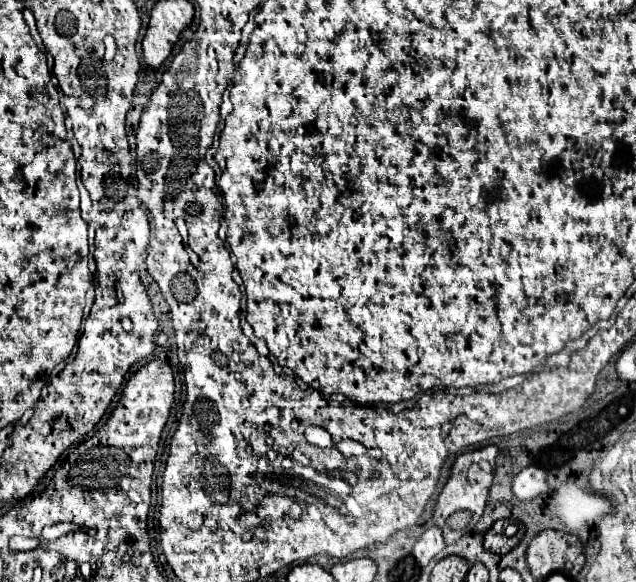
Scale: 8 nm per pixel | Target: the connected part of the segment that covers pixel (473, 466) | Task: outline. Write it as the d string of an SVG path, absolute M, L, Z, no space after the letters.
M486 446L486 448L474 450L474 452L468 452L468 454L462 454L456 458L456 462L452 466L450 480L446 482L442 494L438 496L436 508L434 508L434 522L442 528L448 544L456 542L462 536L460 532L446 528L446 520L450 514L454 514L456 510L470 510L474 514L474 522L482 516L482 512L486 508L486 500L488 500L488 490L490 490L492 478L494 478L492 470L496 468L496 456L498 456L498 446Z

